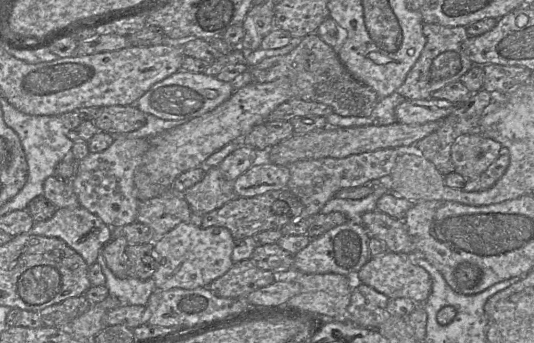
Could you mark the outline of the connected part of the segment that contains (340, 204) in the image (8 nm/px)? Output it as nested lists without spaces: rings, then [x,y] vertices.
[[[379,183],[372,187],[372,193],[362,199],[350,200],[333,197],[325,203],[320,212],[323,214],[340,212],[345,215],[348,220],[354,223],[360,223],[361,216],[366,212],[377,210],[376,205],[378,199],[390,191],[388,183]]]

